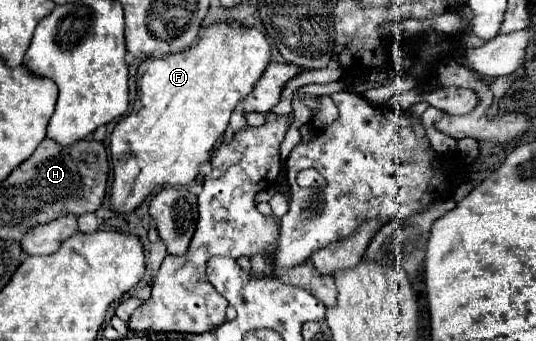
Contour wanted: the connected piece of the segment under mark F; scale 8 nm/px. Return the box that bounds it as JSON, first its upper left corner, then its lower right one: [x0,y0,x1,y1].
[110,23,270,213]

